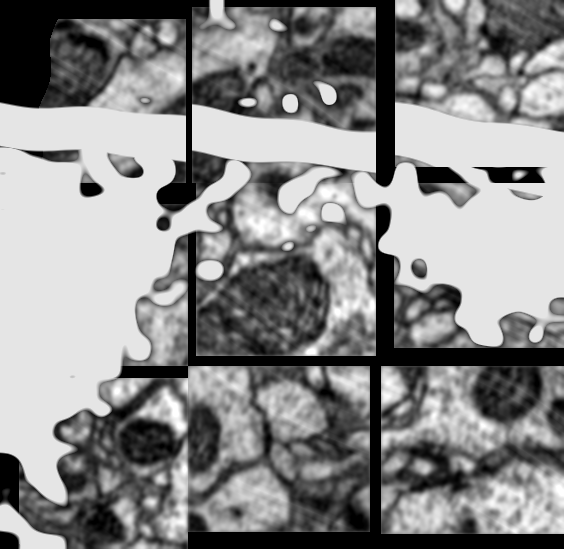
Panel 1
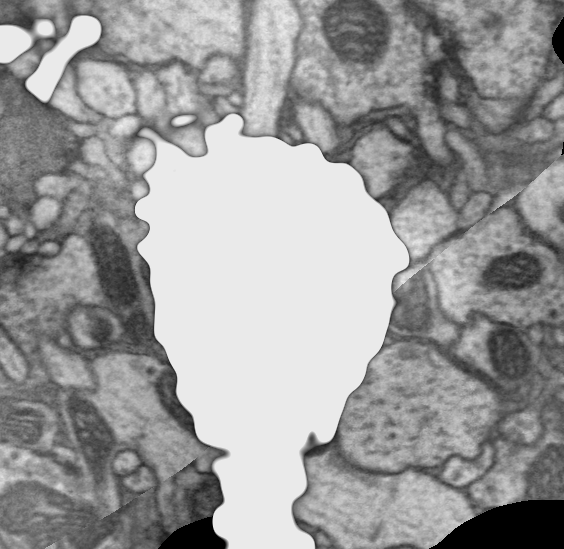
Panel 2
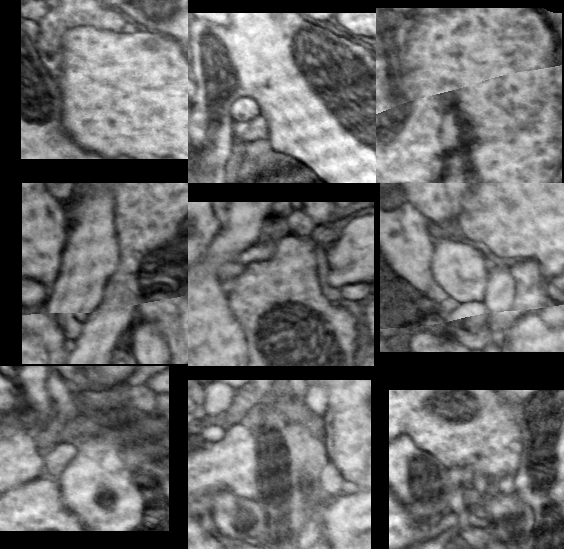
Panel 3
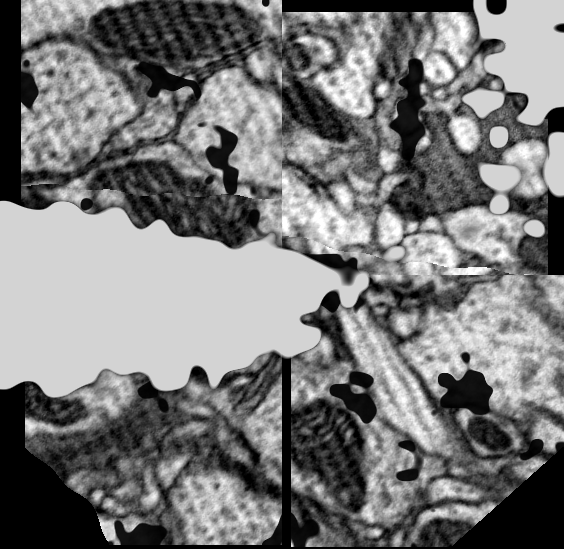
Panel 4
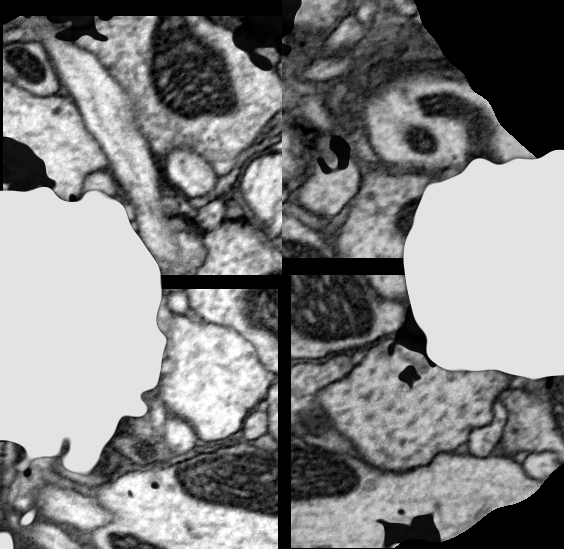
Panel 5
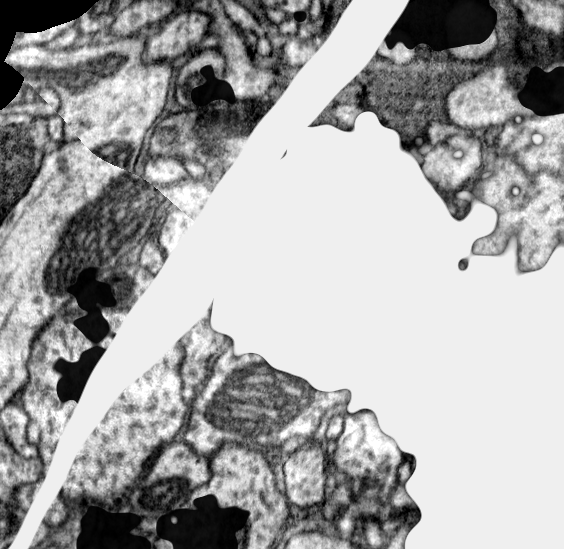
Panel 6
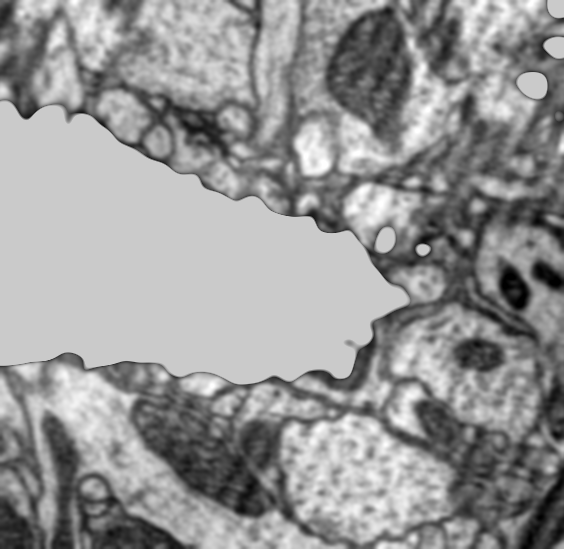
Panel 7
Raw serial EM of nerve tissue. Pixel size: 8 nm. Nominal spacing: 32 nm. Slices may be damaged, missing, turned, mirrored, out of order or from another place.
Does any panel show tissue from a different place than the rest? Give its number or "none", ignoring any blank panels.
none

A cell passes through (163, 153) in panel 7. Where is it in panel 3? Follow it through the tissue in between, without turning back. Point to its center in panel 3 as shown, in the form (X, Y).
(500, 295)

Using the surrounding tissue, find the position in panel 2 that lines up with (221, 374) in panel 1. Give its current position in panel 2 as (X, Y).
(447, 273)

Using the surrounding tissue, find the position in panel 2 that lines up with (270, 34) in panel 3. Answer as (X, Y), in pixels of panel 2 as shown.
(134, 384)

